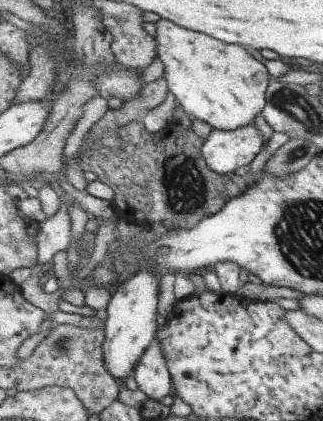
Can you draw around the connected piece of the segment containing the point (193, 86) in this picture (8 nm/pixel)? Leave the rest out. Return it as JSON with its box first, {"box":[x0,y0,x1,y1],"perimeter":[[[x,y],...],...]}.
{"box":[156,18,272,130],"perimeter":[[[163,18],[156,22],[158,56],[164,64],[164,77],[168,90],[178,99],[184,112],[213,129],[235,130],[254,124],[256,116],[263,115],[269,103],[266,92],[272,83],[270,69],[257,58],[251,56],[251,49],[241,44],[228,44],[203,32],[195,32],[180,24]]]}

